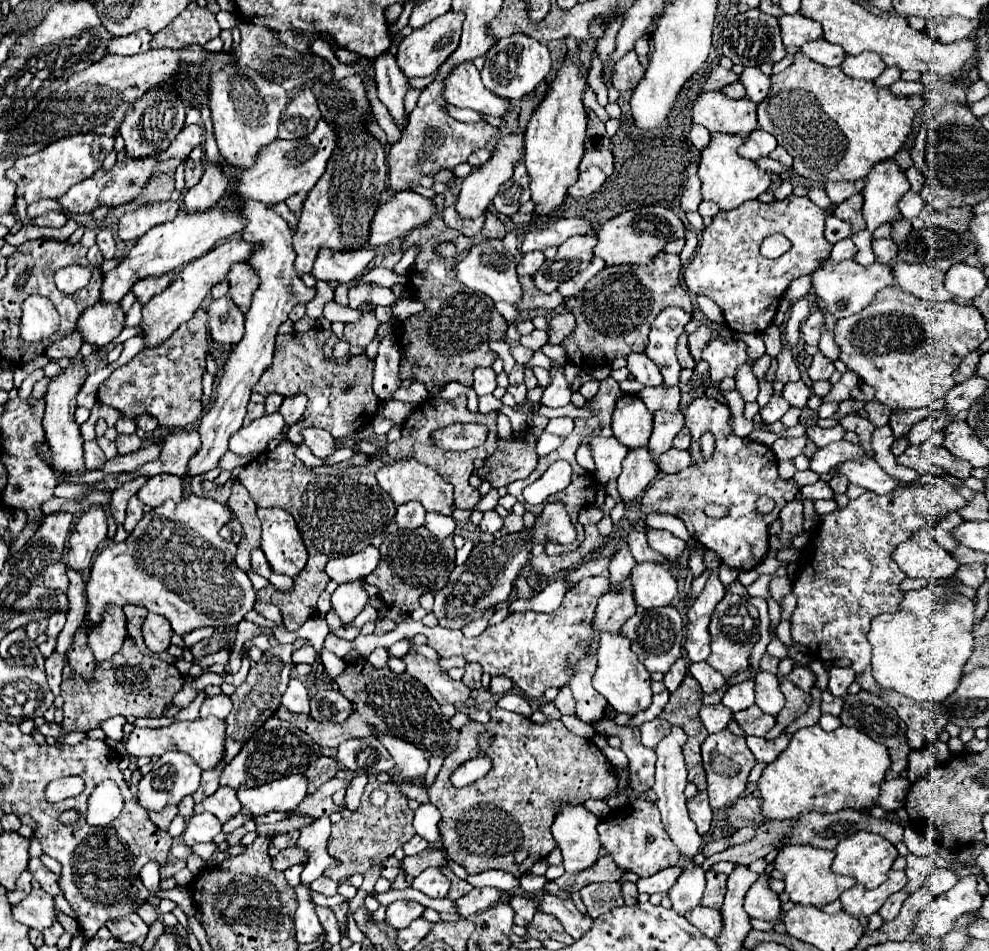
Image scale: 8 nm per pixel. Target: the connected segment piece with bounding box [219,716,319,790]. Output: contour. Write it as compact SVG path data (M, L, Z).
M271 716L259 730L253 732L253 736L243 744L241 752L231 760L231 764L225 766L219 784L231 786L235 790L239 788L253 788L259 784L267 784L271 780L301 774L305 772L315 760L319 758L319 746L299 728L295 728L291 722L283 722L275 716Z

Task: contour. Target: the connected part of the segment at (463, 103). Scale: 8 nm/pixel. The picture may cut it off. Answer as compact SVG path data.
M471 60L451 70L443 86L443 98L457 108L471 108L479 114L503 116L509 110L509 100L495 96L481 84L479 70Z

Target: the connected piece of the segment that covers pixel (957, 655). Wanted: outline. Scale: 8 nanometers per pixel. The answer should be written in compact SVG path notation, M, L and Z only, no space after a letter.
M927 584L921 590L911 590L901 600L901 610L895 614L879 614L871 620L871 630L867 632L867 640L873 646L873 678L895 692L913 698L917 702L931 700L943 702L959 684L963 676L963 666L973 652L973 600L965 598L957 590L945 584Z

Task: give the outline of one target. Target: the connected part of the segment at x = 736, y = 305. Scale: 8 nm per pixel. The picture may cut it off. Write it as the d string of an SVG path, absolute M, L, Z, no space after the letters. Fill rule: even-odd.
M793 194L783 202L763 204L751 200L731 212L721 210L703 232L693 260L685 266L683 282L689 292L711 298L721 308L725 324L733 332L761 334L773 322L789 282L811 274L821 260L829 258L833 244L823 236L827 218L827 210L819 208L809 198ZM771 234L783 234L791 242L791 250L775 260L767 260L759 252L763 238Z

